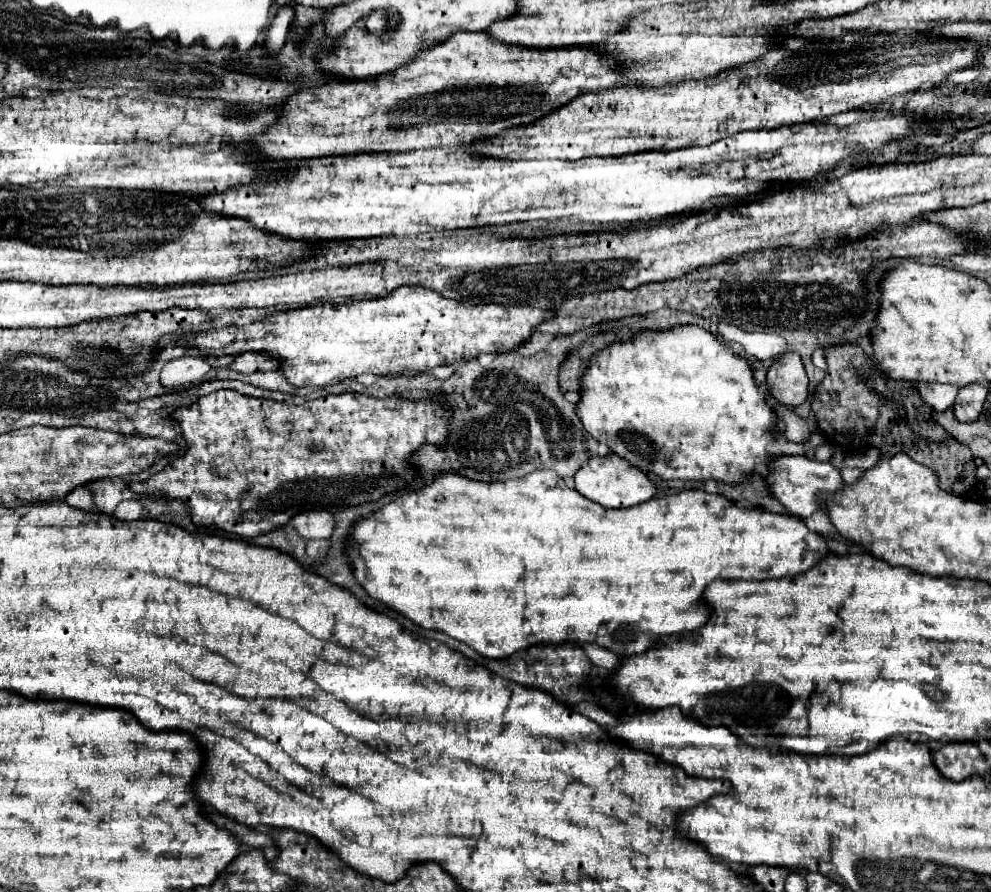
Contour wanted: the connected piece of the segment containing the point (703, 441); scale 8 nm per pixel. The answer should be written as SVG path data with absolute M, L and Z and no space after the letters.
M677 325L671 329L641 329L633 335L631 341L617 341L607 345L603 351L589 357L587 369L579 377L579 393L581 399L577 403L577 415L583 423L583 427L599 441L605 443L615 455L627 459L631 465L637 465L645 473L655 473L661 479L691 479L691 481L723 481L729 485L735 485L743 481L745 475L749 475L755 469L763 469L771 457L765 453L765 447L775 441L769 435L771 425L775 423L775 413L771 403L767 401L767 395L759 391L759 387L753 381L753 371L747 363L747 359L735 355L725 343L721 343L715 335L711 335L707 329L695 327L695 325Z

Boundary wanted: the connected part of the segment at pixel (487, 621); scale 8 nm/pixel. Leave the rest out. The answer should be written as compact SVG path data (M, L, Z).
M545 469L531 475L525 475L517 481L499 481L499 483L481 483L469 481L467 477L439 477L427 487L407 497L397 499L391 507L377 511L371 517L359 519L351 533L353 549L355 549L355 579L365 587L365 591L391 607L393 611L405 615L413 623L423 629L435 629L447 633L449 637L467 643L471 649L489 659L505 659L521 649L529 649L533 645L563 645L563 643L595 643L613 651L619 657L631 657L645 653L659 637L687 633L703 627L711 615L709 605L703 601L705 587L715 579L745 579L745 581L761 581L761 579L777 579L777 577L793 577L809 571L821 559L827 557L829 547L823 535L811 533L803 519L791 515L779 515L763 509L743 509L737 507L731 499L719 493L705 493L703 489L689 489L675 495L653 497L633 509L607 509L597 505L567 487L557 473Z

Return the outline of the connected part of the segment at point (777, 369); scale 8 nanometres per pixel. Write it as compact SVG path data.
M783 353L767 373L767 389L781 405L801 405L809 395L807 385L809 381L797 353Z

